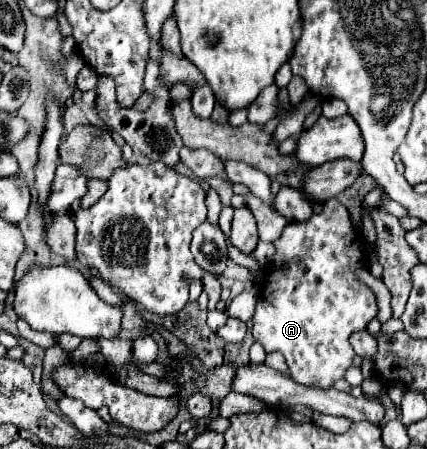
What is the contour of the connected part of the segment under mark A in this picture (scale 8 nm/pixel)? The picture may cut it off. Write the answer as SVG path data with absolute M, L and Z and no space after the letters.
M331 199L323 205L321 213L313 213L309 221L289 223L281 237L275 241L275 259L265 269L265 283L259 295L259 303L253 315L253 337L263 345L267 353L279 351L293 375L293 381L307 387L329 389L337 379L345 375L351 367L351 359L355 357L349 335L355 331L363 331L367 323L377 315L377 301L371 289L363 287L355 281L355 269L365 265L365 257L361 251L363 239L351 227L347 209Z

